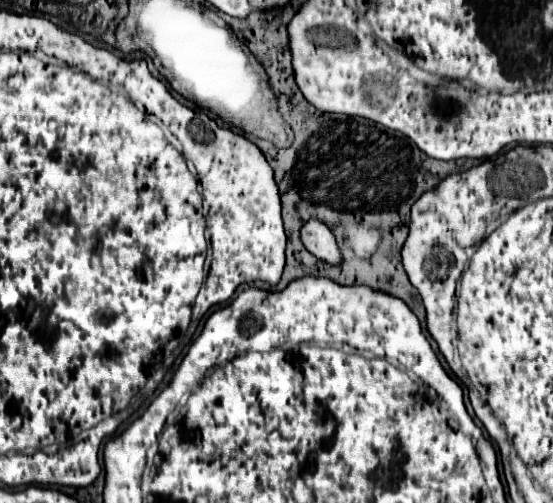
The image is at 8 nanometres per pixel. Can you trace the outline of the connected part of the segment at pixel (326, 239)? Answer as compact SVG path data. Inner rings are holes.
M308 220L300 232L302 232L302 242L310 254L314 254L318 260L326 264L342 266L344 258L338 248L336 236L326 224L322 224L320 220Z

